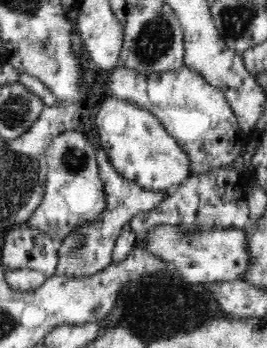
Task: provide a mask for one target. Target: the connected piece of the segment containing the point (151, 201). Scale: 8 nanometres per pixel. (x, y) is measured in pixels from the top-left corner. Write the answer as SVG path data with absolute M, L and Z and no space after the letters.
M99 147L96 152L98 172L103 183L105 194L105 208L94 218L93 222L79 223L69 234L66 234L60 242L55 242L57 247L57 268L53 277L67 277L67 279L91 279L99 273L103 273L114 265L113 250L115 240L120 235L122 226L139 211L155 208L168 194L149 193L141 189L135 182L124 180L115 169L111 167L107 155Z

